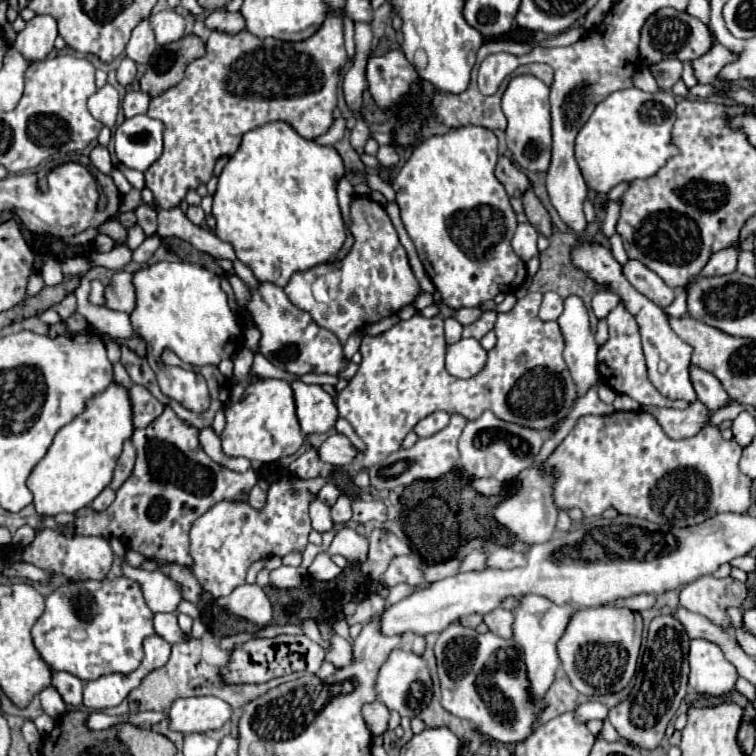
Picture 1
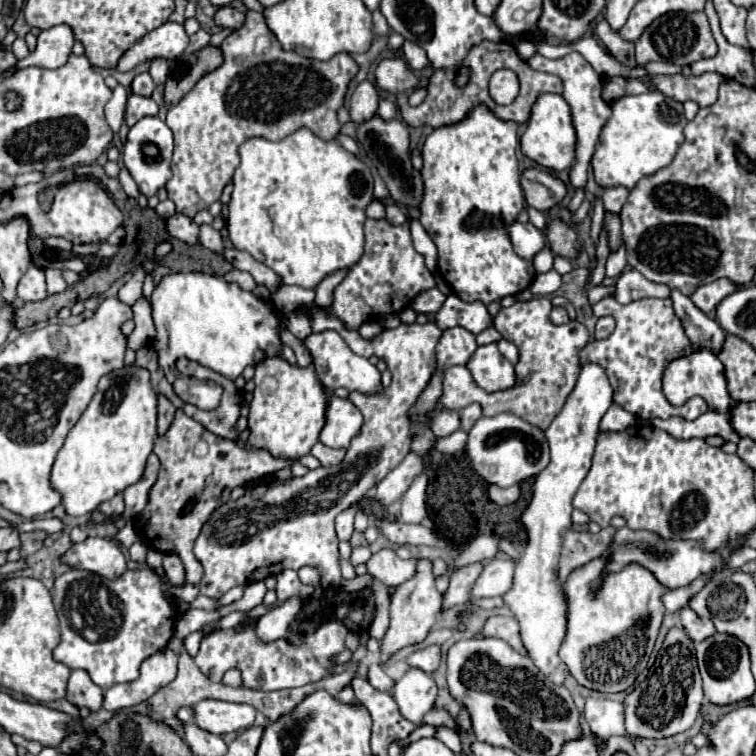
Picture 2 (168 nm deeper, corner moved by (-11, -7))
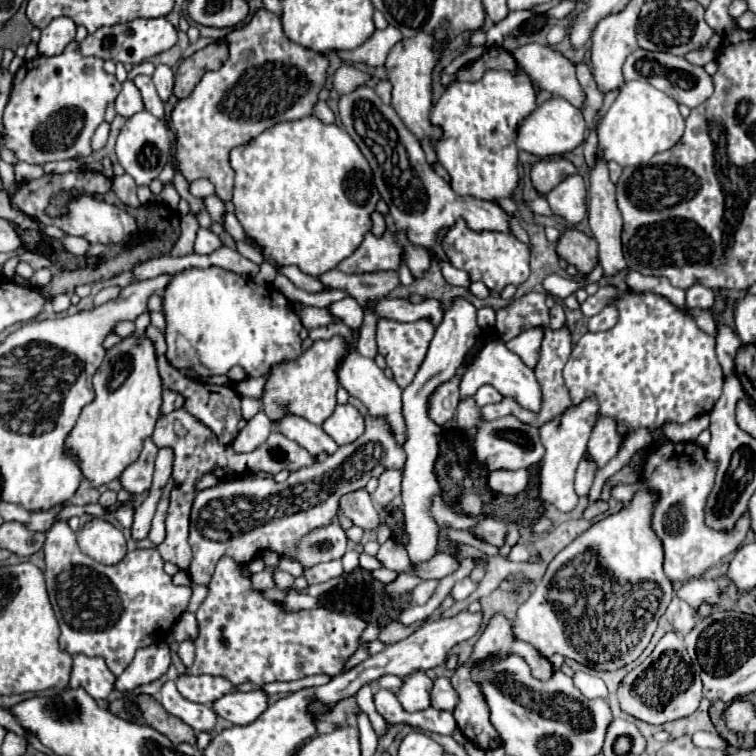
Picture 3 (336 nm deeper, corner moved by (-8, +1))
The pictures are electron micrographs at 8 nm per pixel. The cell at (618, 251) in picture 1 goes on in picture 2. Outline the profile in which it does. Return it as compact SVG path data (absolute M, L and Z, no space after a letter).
M629 269L623 271L619 281L617 281L617 293L615 299L621 305L627 305L631 301L643 299L643 297L657 297L657 299L667 299L671 289L667 285L659 285L653 281L647 281L639 271Z

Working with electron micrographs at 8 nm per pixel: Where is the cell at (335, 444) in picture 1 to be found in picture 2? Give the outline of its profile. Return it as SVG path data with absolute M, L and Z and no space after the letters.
M315 443L315 447L311 449L311 455L315 455L323 467L339 465L339 461L343 461L345 453L347 453L345 449L333 449L333 447L327 447L323 443Z

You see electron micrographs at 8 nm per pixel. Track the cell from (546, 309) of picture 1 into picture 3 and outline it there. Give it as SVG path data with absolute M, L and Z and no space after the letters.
M554 305L550 309L550 329L562 329L564 327L564 309L562 305Z

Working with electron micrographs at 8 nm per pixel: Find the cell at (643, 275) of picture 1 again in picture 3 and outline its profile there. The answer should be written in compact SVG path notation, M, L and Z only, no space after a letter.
M717 322L718 337L716 337L716 355L718 355L718 361L724 369L724 375L736 375L734 369L734 357L736 357L736 349L740 349L742 341L736 337L736 333L719 322Z

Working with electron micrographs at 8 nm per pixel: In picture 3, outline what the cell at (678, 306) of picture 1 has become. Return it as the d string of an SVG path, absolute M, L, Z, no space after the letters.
M694 285L686 291L686 305L690 309L708 309L714 303L714 291L704 287L704 285Z

